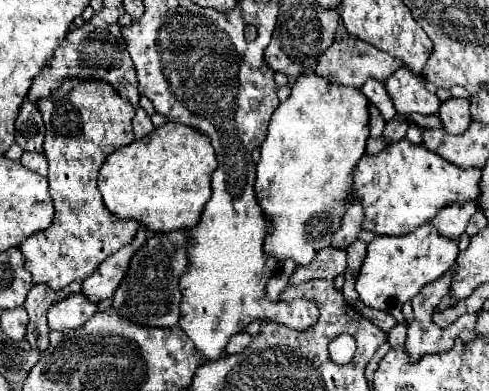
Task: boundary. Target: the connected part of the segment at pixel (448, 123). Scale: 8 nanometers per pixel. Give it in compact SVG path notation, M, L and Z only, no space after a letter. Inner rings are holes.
M451 97L451 99L443 101L441 109L439 109L439 117L441 117L447 133L461 135L471 123L469 99L455 99L455 97Z

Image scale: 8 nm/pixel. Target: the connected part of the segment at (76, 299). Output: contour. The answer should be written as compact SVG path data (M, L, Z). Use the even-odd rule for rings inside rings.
M81 293L65 297L63 301L57 301L51 305L47 319L49 319L49 329L51 331L71 331L81 327L87 319L93 317L97 311L97 305L89 303Z

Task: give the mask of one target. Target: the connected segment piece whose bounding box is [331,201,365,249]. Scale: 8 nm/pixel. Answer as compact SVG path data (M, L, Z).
M351 201L345 217L343 217L343 227L335 233L331 247L345 249L353 241L359 239L359 233L363 231L363 221L365 221L365 207L359 201Z

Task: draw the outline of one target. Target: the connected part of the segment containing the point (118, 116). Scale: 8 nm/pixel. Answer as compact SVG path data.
M67 79L59 89L51 93L51 97L37 103L47 135L43 143L43 153L49 161L49 193L53 197L55 205L55 219L49 229L39 231L31 237L27 237L21 243L21 253L25 257L25 269L33 275L33 283L45 283L51 289L63 289L71 281L84 281L99 267L101 261L105 261L109 255L117 253L121 247L129 245L137 233L139 223L133 219L119 219L115 217L103 203L101 193L97 189L97 173L107 159L107 155L115 149L121 149L135 141L135 133L131 127L131 119L135 115L135 109L131 103L123 101L115 89L105 81L77 81Z

